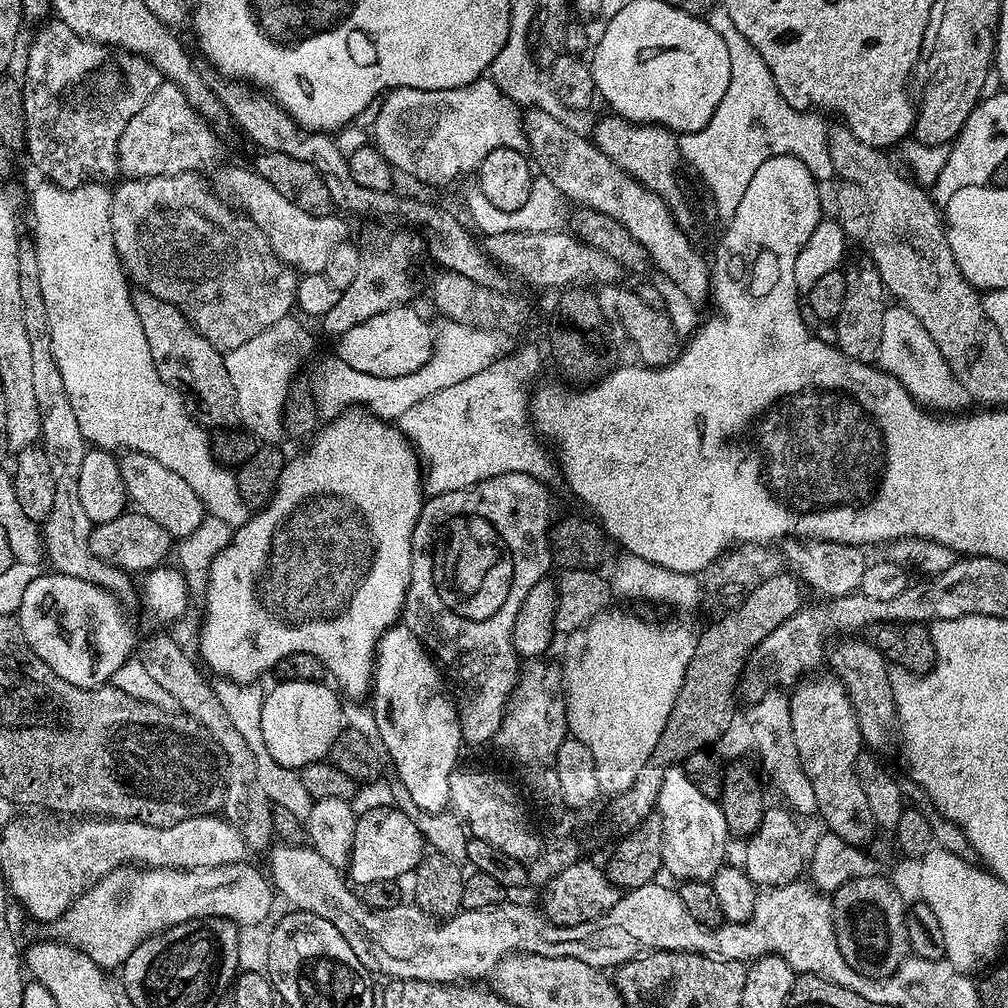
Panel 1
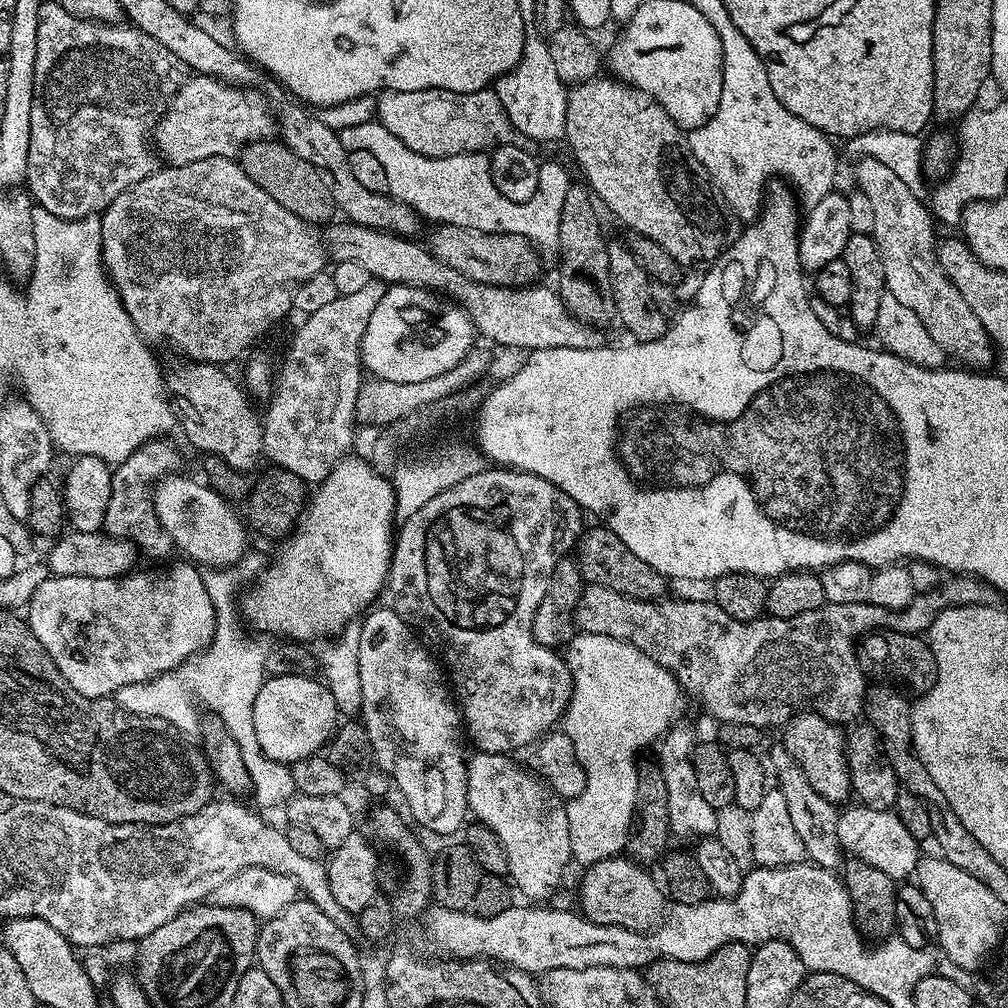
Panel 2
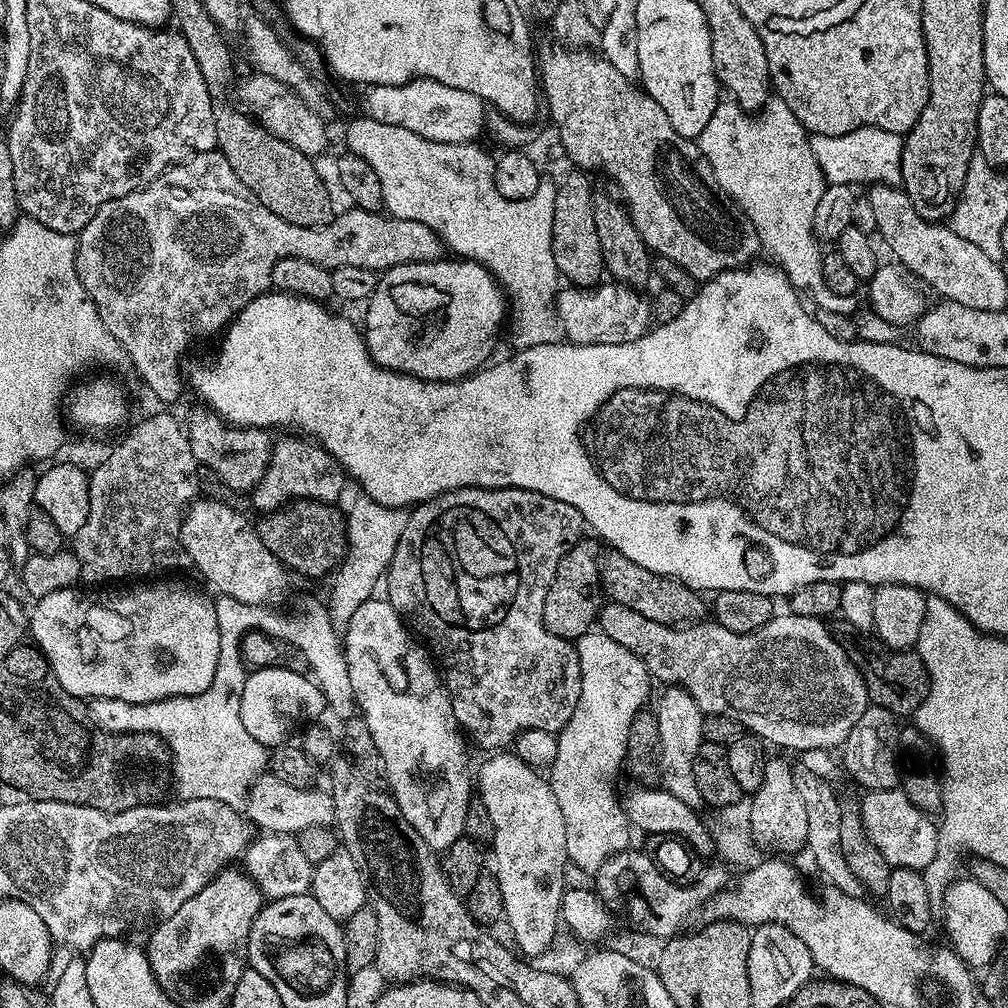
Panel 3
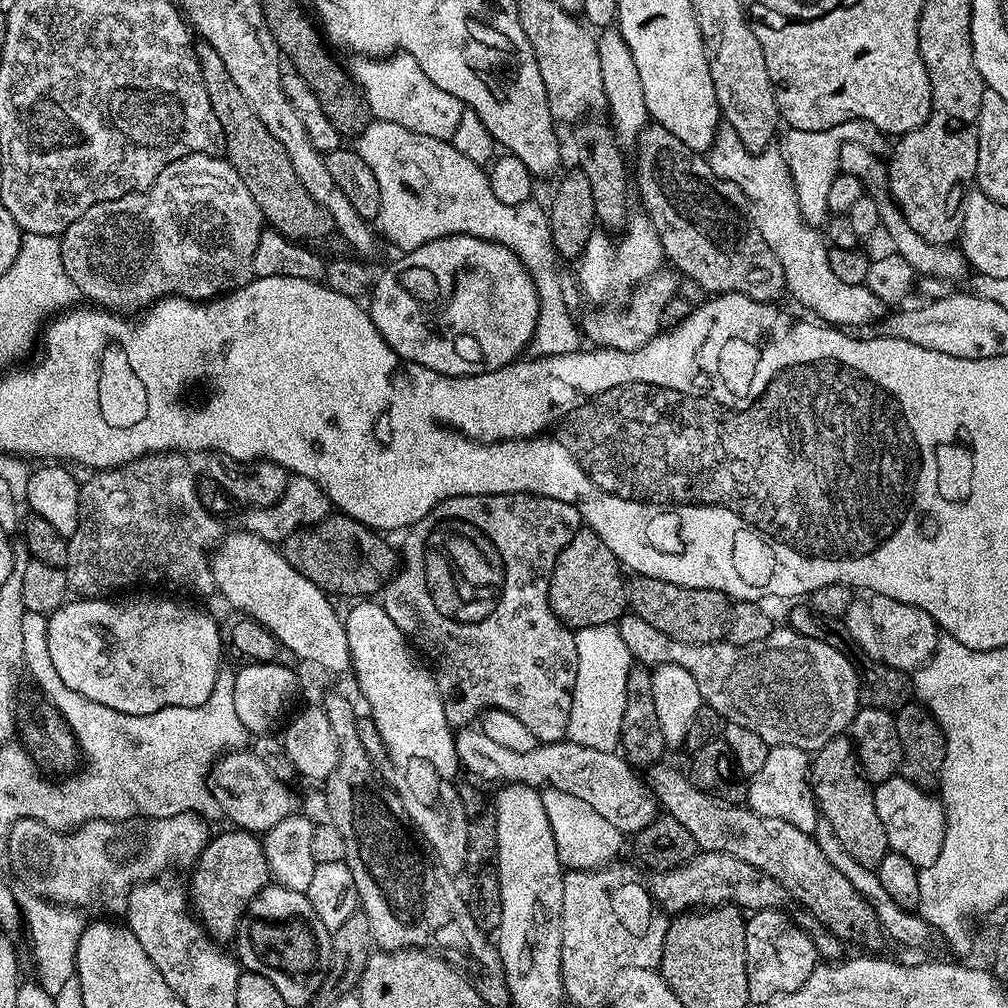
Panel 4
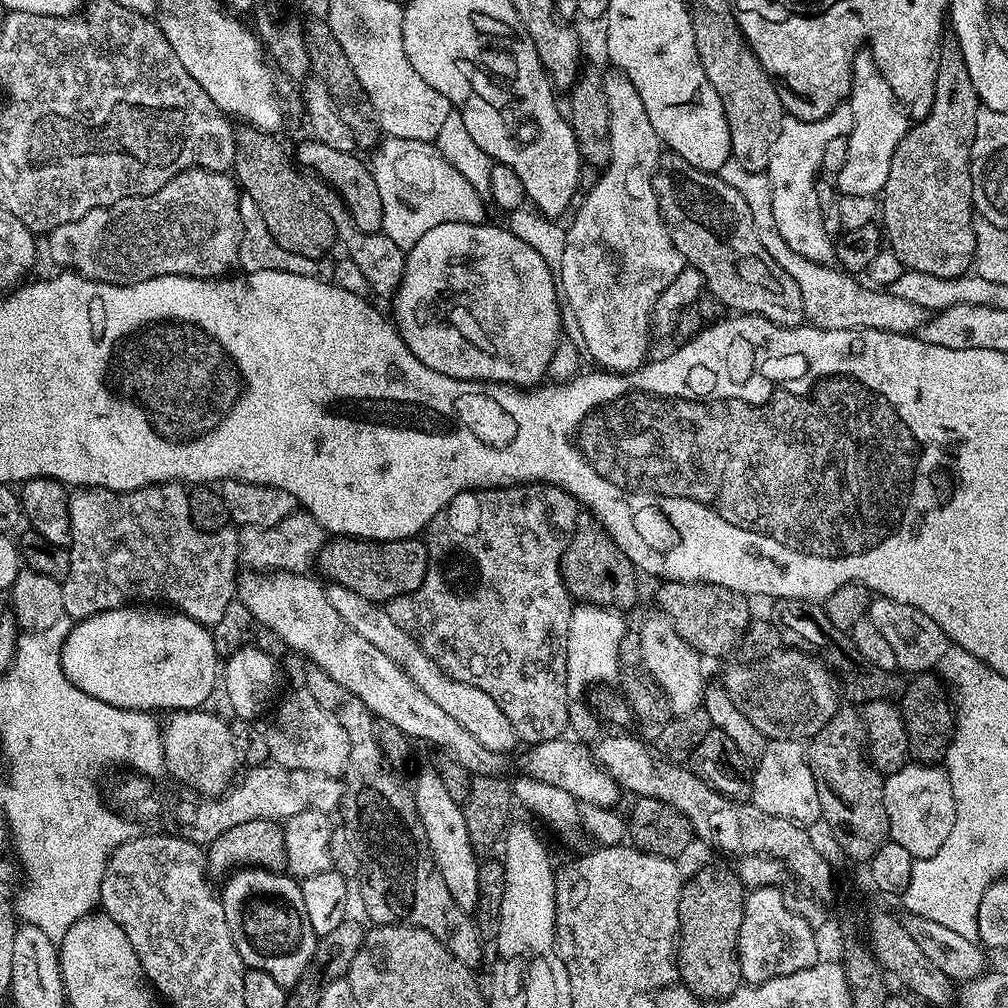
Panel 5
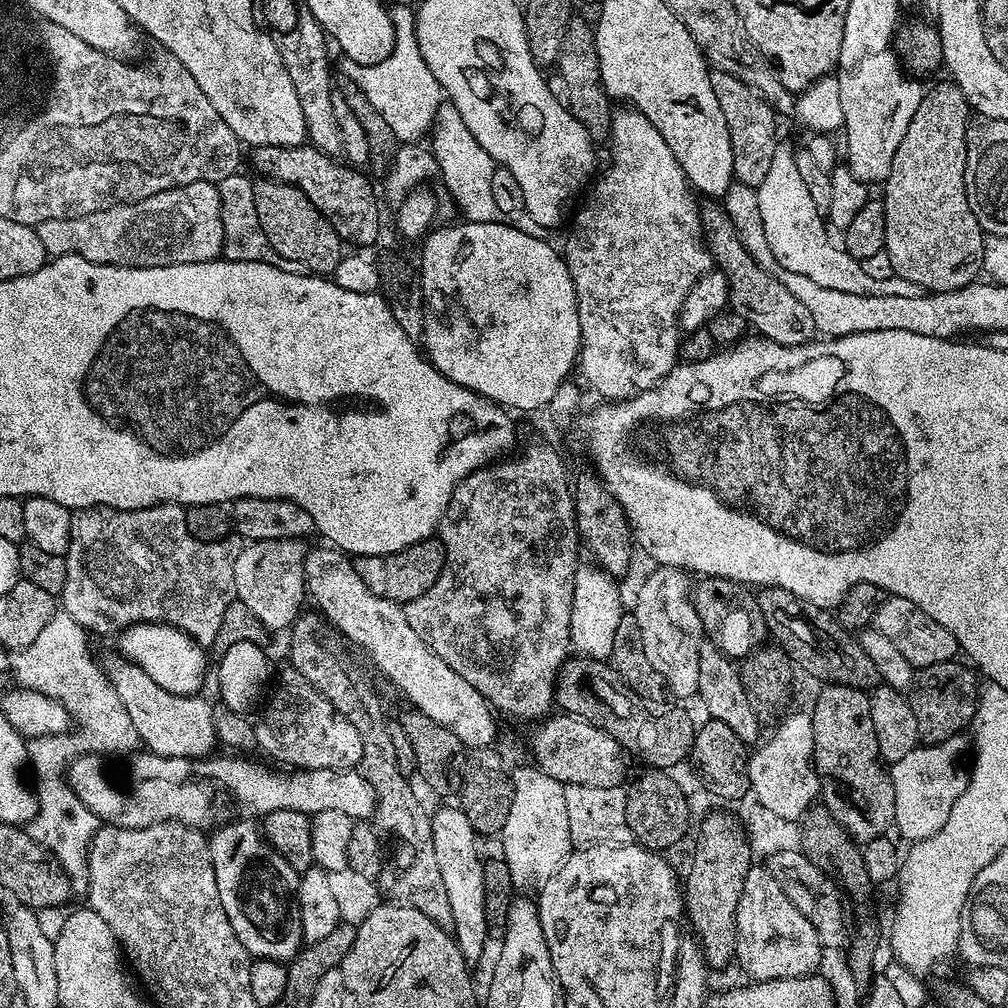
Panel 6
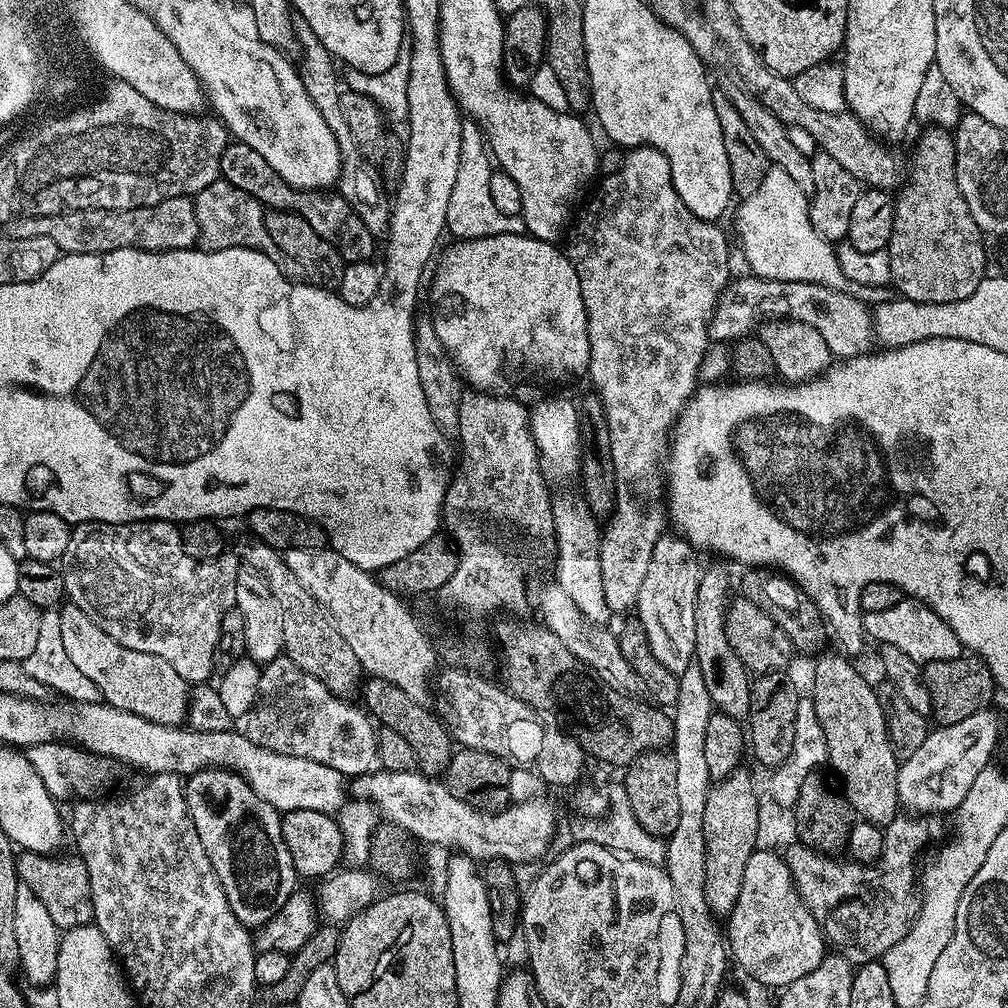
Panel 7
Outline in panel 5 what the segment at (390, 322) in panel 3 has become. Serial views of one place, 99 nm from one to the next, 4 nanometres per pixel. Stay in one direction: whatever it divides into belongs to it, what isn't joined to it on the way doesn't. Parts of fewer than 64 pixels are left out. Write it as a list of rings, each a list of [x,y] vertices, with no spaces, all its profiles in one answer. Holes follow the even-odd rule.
[[[491,222],[483,224],[443,224],[434,226],[434,230],[429,230],[422,234],[414,242],[414,246],[407,249],[406,266],[402,274],[400,288],[396,291],[394,299],[391,301],[391,319],[396,328],[400,331],[400,337],[410,346],[410,354],[418,358],[425,366],[430,366],[430,370],[438,370],[438,374],[446,374],[450,378],[459,380],[489,380],[499,384],[511,384],[517,388],[529,389],[539,385],[548,375],[548,364],[554,358],[555,350],[562,342],[561,309],[562,300],[558,295],[558,280],[550,266],[542,260],[533,247],[522,242],[521,238],[515,237],[509,232],[507,227]]]

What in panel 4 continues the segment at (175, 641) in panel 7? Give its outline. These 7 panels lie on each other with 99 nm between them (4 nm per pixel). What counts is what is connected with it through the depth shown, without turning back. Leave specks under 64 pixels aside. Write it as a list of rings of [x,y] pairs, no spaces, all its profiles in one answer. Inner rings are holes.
[[[154,452],[151,456],[143,456],[129,464],[123,464],[120,468],[106,468],[96,470],[91,473],[92,476],[87,481],[83,481],[80,489],[80,525],[78,530],[68,540],[68,562],[66,571],[68,573],[69,589],[80,598],[108,598],[113,594],[123,593],[126,590],[136,590],[139,584],[165,584],[168,588],[185,588],[188,592],[197,592],[198,595],[204,596],[207,592],[210,594],[216,592],[216,583],[212,573],[212,562],[210,553],[216,545],[224,539],[226,528],[219,524],[221,522],[215,515],[204,508],[198,498],[196,482],[198,472],[192,469],[192,464],[187,455],[183,452]]]

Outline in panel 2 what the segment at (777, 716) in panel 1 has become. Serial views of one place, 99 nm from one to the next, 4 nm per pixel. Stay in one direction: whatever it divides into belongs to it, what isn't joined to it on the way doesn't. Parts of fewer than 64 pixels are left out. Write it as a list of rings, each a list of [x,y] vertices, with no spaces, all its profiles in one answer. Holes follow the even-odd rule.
[[[776,746],[776,749],[773,750],[770,772],[774,777],[775,787],[779,788],[782,796],[786,798],[790,818],[794,821],[794,831],[798,833],[798,838],[802,838],[805,857],[820,868],[839,869],[842,864],[842,849],[838,842],[840,812],[837,805],[822,798],[822,794],[818,794],[818,790],[814,790],[814,786],[810,786],[806,774],[802,774],[802,766],[798,766],[798,762],[794,762],[792,755],[783,746]]]

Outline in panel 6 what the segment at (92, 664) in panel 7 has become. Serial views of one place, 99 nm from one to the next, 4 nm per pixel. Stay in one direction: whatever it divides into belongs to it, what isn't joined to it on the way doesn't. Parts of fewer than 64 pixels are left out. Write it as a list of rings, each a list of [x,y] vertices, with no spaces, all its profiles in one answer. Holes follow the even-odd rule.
[[[117,659],[106,664],[106,675],[108,681],[114,686],[118,698],[122,698],[122,706],[126,706],[126,714],[130,714],[130,722],[134,722],[134,730],[140,736],[140,744],[147,751],[159,756],[204,758],[211,753],[208,751],[212,747],[217,747],[218,741],[214,730],[214,718],[212,717],[214,708],[213,705],[210,706],[203,700],[203,695],[183,696],[182,694],[174,694],[170,690],[158,686],[158,682],[154,682],[154,678],[150,678],[150,674],[146,674],[146,670],[142,670],[131,660]]]

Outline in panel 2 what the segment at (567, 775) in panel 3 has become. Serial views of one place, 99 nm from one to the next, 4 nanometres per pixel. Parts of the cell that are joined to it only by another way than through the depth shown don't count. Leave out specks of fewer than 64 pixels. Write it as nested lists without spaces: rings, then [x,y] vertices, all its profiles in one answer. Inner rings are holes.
[[[589,632],[577,634],[566,645],[568,669],[572,675],[572,697],[562,717],[562,730],[570,738],[572,753],[584,774],[584,789],[567,801],[566,818],[570,822],[570,850],[572,860],[580,866],[597,864],[611,856],[621,855],[628,843],[632,815],[636,809],[634,790],[638,790],[638,759],[636,755],[647,744],[655,745],[673,723],[676,699],[682,689],[654,658],[642,654],[627,640],[610,638]]]

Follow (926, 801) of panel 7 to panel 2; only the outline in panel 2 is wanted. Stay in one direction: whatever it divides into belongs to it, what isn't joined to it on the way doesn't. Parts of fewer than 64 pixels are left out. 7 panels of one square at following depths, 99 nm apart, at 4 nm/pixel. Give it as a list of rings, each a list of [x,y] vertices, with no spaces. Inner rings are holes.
[[[863,806],[855,807],[845,807],[840,812],[840,817],[838,818],[838,842],[841,849],[851,859],[861,860],[870,866],[874,866],[877,870],[882,870],[882,874],[886,874],[891,880],[897,882],[907,881],[915,873],[916,866],[922,859],[922,851],[920,852],[921,845],[914,838],[914,834],[910,834],[910,830],[906,830],[906,826],[902,826],[902,818],[898,818],[895,811],[870,810]]]

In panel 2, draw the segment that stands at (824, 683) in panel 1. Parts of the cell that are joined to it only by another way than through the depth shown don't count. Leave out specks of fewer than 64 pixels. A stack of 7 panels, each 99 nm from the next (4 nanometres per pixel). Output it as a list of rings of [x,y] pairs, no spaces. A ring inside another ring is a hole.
[[[801,712],[788,721],[783,732],[782,746],[792,755],[794,762],[802,766],[802,774],[806,774],[810,786],[814,786],[814,790],[818,790],[818,794],[822,794],[822,798],[826,798],[830,803],[843,805],[843,800],[847,796],[851,797],[853,790],[844,749],[846,736],[841,725],[830,723],[817,712]]]

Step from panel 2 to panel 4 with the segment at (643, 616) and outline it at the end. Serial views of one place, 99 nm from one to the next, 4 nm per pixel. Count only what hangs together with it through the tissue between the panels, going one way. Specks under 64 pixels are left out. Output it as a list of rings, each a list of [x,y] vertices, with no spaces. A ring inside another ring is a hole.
[[[635,614],[621,616],[618,631],[622,634],[622,642],[626,642],[637,665],[677,664],[682,666],[682,670],[690,670],[690,674],[694,674],[694,682],[698,682],[698,690],[707,707],[713,708],[727,723],[746,726],[746,730],[754,730],[754,734],[758,734],[758,738],[765,740],[769,746],[773,744],[798,746],[803,752],[814,754],[835,736],[845,735],[852,727],[852,719],[862,707],[859,679],[836,680],[838,649],[818,638],[810,638],[806,634],[795,632],[787,626],[773,627],[771,634],[762,638],[762,642],[754,642],[741,648],[727,642],[714,644],[678,642],[662,634],[662,630],[654,630],[650,622]]]

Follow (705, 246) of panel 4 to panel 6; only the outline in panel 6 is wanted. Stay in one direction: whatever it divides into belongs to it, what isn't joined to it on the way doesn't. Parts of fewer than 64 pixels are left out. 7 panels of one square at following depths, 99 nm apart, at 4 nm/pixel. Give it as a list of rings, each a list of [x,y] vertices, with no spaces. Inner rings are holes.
[[[716,202],[705,203],[700,208],[700,222],[704,233],[704,243],[708,246],[708,251],[712,253],[715,267],[728,277],[728,303],[731,311],[736,311],[746,323],[752,327],[759,335],[765,336],[767,340],[772,340],[776,344],[783,344],[789,348],[795,344],[807,344],[817,335],[814,326],[814,318],[810,318],[810,310],[790,294],[790,290],[784,285],[783,279],[772,277],[773,273],[769,269],[760,267],[753,260],[752,255],[742,246],[742,242],[736,233],[736,227],[732,225],[732,220],[728,217],[723,207]]]

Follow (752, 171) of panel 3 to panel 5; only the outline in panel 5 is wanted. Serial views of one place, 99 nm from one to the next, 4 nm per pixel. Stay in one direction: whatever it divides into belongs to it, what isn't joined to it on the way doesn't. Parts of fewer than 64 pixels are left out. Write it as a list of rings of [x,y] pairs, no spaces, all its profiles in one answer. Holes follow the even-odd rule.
[[[734,159],[727,160],[720,168],[719,176],[742,198],[746,198],[746,206],[750,206],[750,214],[754,218],[754,226],[758,230],[758,238],[762,238],[762,246],[798,282],[798,290],[802,290],[802,302],[804,314],[809,325],[817,328],[829,328],[830,330],[850,330],[851,328],[869,328],[870,330],[882,330],[883,332],[915,333],[924,325],[926,313],[922,306],[914,306],[914,302],[905,302],[897,298],[891,290],[877,290],[875,287],[863,288],[859,279],[853,275],[839,270],[837,267],[819,264],[813,260],[802,258],[782,239],[778,232],[778,226],[774,220],[772,209],[772,181],[762,172],[742,170]]]

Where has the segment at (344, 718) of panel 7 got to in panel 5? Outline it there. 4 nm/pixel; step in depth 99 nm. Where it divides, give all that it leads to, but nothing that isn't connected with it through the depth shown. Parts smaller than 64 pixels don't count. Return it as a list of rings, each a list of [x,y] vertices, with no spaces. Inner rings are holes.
[[[306,690],[292,692],[280,704],[272,725],[266,728],[266,746],[271,763],[281,768],[293,768],[294,770],[318,770],[327,776],[343,777],[344,768],[350,758],[350,738],[346,738],[346,730],[342,730],[342,722],[331,716],[314,699],[314,694]]]

